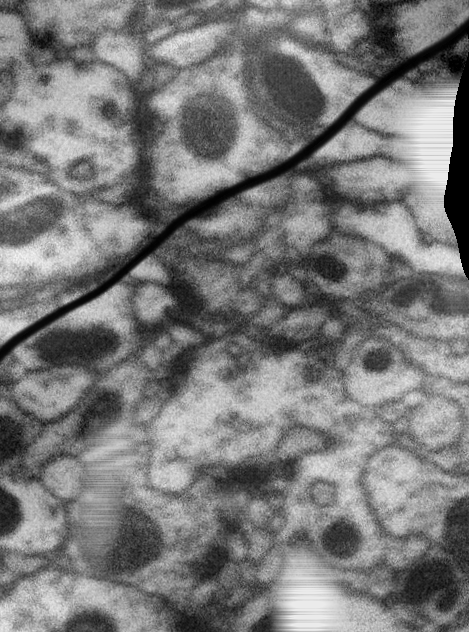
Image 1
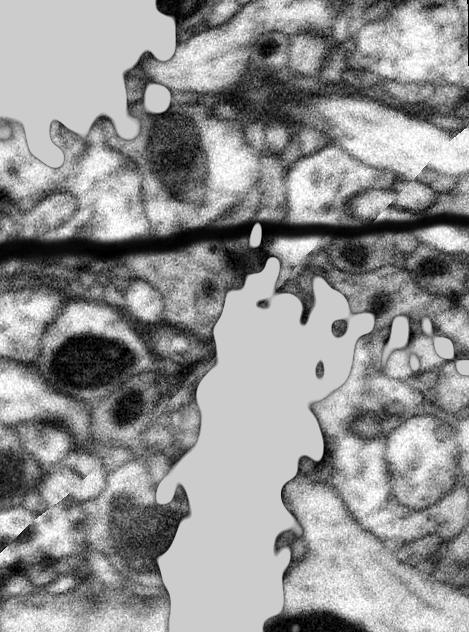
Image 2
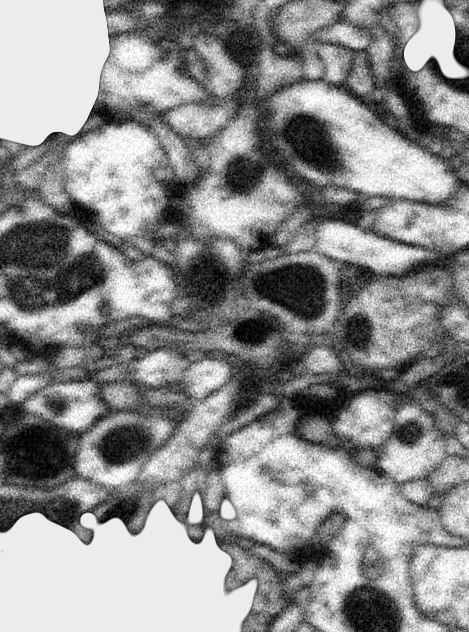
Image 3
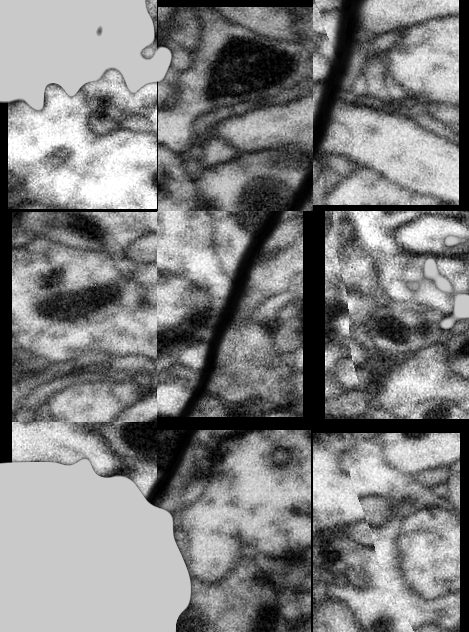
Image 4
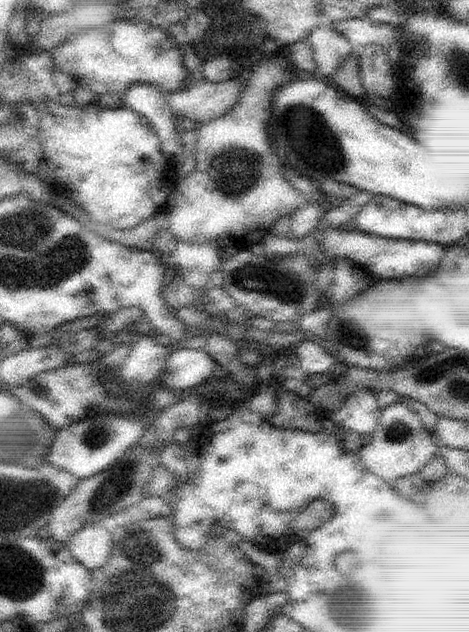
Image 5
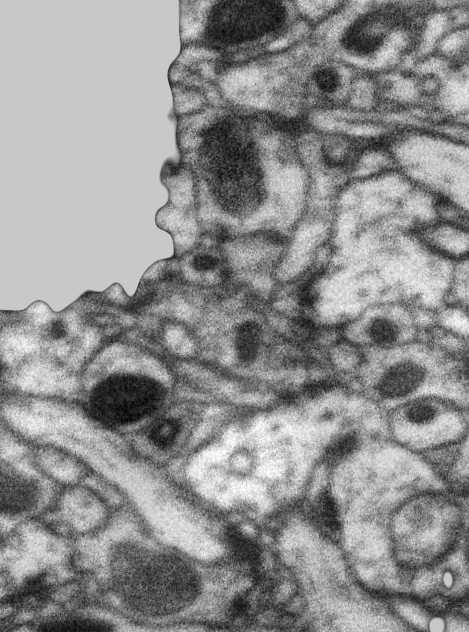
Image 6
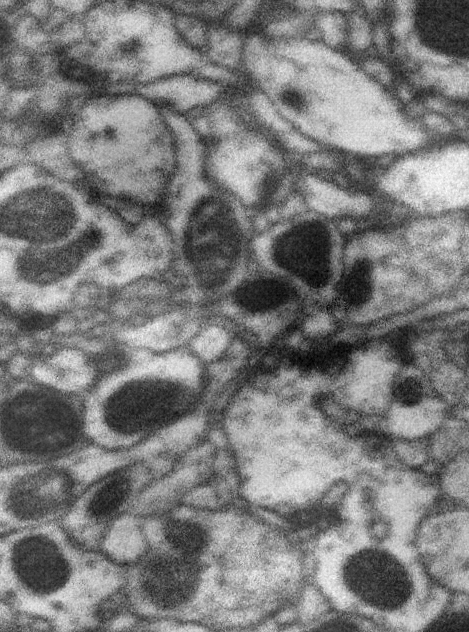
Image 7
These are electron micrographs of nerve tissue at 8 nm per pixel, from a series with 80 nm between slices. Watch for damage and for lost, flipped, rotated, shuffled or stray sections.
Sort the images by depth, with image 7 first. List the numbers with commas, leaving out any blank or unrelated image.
7, 3, 5, 1, 4, 2, 6

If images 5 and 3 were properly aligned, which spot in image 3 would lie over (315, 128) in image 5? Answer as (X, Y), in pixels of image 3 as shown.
(322, 137)

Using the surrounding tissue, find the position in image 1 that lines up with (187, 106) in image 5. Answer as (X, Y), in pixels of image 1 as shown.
(159, 58)

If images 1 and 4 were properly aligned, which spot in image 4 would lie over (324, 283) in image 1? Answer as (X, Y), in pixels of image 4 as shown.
(380, 337)

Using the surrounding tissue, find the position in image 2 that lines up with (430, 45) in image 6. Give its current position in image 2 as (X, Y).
(363, 15)

